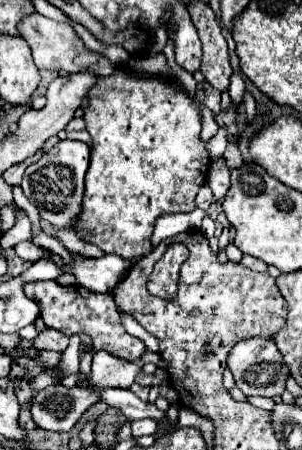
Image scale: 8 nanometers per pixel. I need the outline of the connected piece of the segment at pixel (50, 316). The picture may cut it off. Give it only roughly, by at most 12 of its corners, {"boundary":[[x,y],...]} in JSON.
{"boundary":[[57,281],[23,285],[47,327],[87,333],[95,351],[135,361],[113,295]]}

